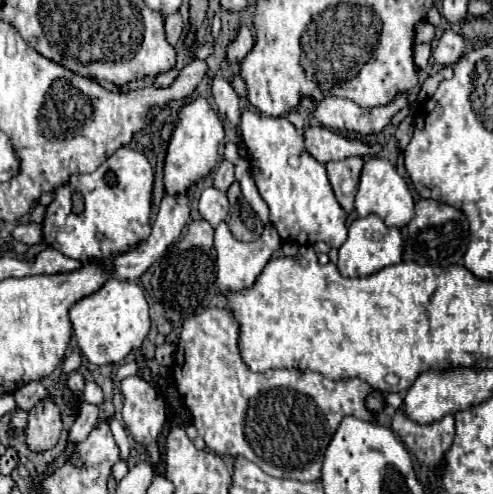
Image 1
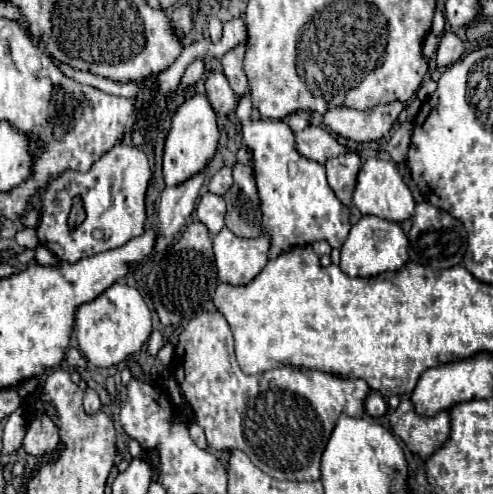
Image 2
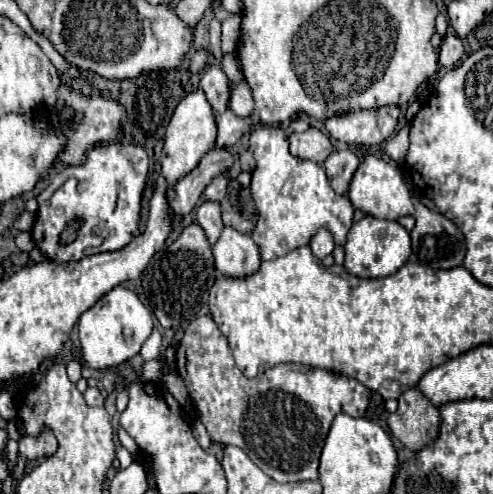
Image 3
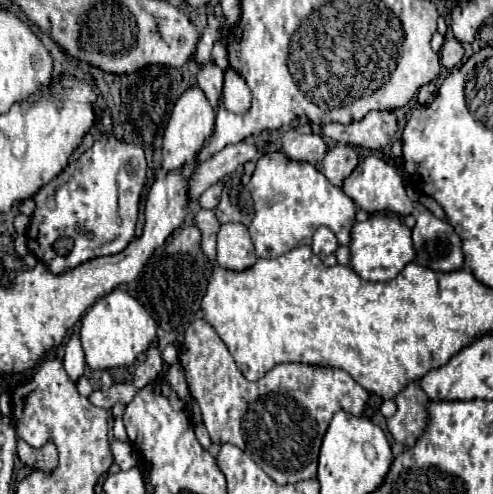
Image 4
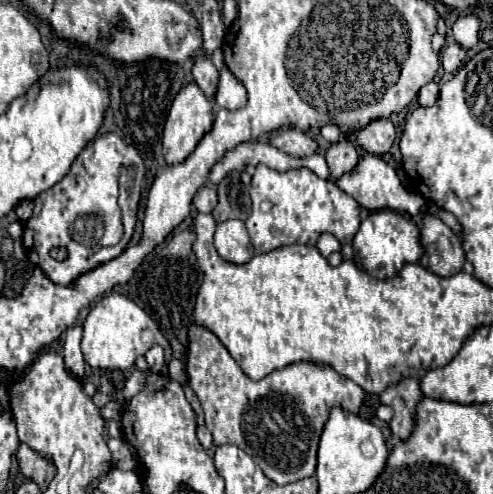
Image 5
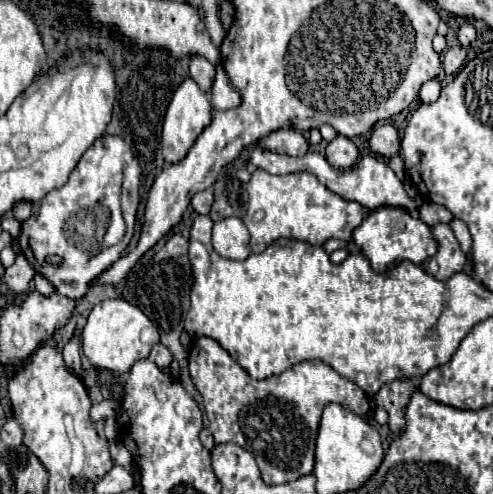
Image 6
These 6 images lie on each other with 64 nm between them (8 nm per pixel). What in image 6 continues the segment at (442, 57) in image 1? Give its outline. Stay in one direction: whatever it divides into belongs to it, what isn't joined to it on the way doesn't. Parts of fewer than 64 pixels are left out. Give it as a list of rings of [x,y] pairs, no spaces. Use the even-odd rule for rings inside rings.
[[[450,46],[444,52],[444,60],[442,60],[446,76],[458,74],[458,70],[464,66],[464,62],[466,62],[466,50],[462,46]]]

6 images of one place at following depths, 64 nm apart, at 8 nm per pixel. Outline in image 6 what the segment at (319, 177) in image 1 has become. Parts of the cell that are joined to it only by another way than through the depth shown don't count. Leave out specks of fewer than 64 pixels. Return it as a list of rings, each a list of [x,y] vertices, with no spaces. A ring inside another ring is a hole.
[[[220,62],[216,64],[216,78],[210,88],[210,102],[216,110],[234,108],[236,104],[240,104],[240,96],[236,96],[236,90],[228,84],[228,76]],[[258,168],[252,174],[246,190],[250,202],[242,220],[250,232],[252,252],[262,252],[278,238],[304,240],[312,246],[322,246],[330,238],[350,240],[354,228],[364,220],[364,208],[360,204],[342,200],[308,172],[272,176]]]

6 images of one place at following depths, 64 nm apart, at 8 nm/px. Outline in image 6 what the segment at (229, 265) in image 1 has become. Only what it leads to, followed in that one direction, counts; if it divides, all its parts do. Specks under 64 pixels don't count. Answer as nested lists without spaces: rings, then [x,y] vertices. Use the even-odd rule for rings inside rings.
[[[224,218],[214,222],[212,246],[214,250],[228,260],[246,260],[250,254],[248,230],[240,218]]]

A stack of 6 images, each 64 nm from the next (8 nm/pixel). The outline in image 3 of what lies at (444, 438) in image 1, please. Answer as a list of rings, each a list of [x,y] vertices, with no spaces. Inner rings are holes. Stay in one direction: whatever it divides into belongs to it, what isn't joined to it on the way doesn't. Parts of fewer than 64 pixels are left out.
[[[414,386],[400,394],[398,410],[390,414],[388,428],[408,450],[416,452],[416,448],[424,448],[436,436],[438,422],[436,406]]]

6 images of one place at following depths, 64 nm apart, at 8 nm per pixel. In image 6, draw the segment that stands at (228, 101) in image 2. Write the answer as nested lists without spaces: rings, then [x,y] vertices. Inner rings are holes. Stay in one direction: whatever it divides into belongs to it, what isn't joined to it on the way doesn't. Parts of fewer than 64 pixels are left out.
[[[190,56],[190,76],[196,80],[196,84],[208,92],[210,86],[212,86],[212,80],[214,80],[214,66],[202,58],[202,56]]]

